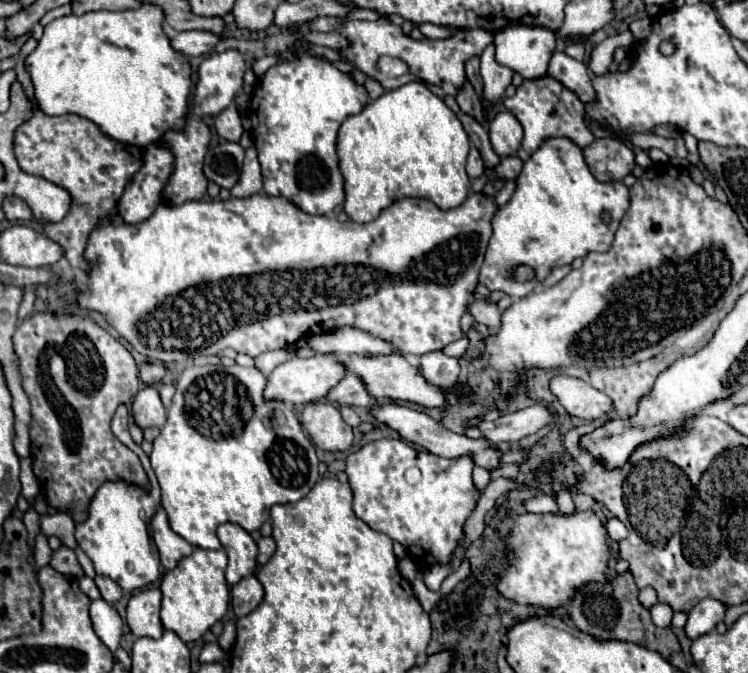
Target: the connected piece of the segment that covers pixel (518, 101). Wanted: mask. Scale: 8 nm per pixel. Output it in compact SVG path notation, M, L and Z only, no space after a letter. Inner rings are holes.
M549 75L539 79L525 79L517 87L517 93L509 99L503 99L503 103L507 111L511 111L519 119L525 131L525 151L517 153L521 161L527 161L527 157L531 157L531 153L547 137L569 137L579 147L587 147L591 145L591 141L595 141L591 129L585 127L585 121L583 121L583 113L585 113L583 101L579 101L579 97L571 93L571 89L563 89L563 85L559 85L559 81L555 81Z

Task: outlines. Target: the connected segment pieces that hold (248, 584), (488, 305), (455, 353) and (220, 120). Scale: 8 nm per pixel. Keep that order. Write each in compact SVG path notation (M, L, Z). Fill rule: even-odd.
M255 575L243 577L239 583L231 587L231 605L237 617L245 617L251 613L263 599L263 587Z
M475 299L469 305L469 313L475 317L477 323L487 325L491 331L497 331L501 325L501 309L487 299Z
M463 335L461 339L449 343L449 345L443 349L443 353L445 353L445 355L451 355L451 357L461 357L461 355L467 351L467 347L469 347L469 339L467 339L467 335Z
M229 105L227 109L223 109L223 113L219 113L215 117L215 129L227 141L235 141L237 143L241 139L243 127L241 127L241 117L239 117L235 105Z

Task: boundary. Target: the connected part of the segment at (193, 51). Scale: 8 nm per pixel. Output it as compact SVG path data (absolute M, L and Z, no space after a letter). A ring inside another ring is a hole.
M183 31L171 39L173 49L177 49L183 55L191 55L191 57L211 53L217 43L219 43L219 35L211 31Z

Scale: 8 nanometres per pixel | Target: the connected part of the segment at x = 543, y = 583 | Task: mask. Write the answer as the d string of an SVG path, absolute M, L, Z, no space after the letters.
M579 511L573 515L523 513L515 519L509 543L513 547L511 569L501 575L497 589L511 601L553 609L571 599L575 589L583 583L607 579L607 533L593 511Z

